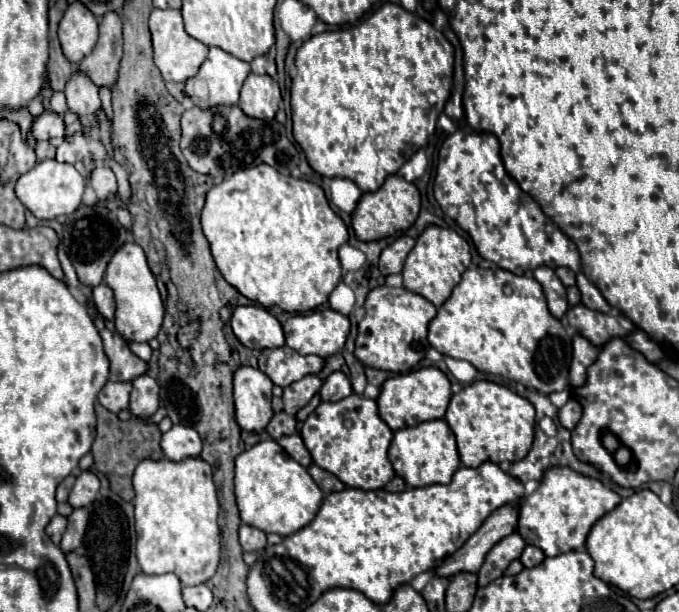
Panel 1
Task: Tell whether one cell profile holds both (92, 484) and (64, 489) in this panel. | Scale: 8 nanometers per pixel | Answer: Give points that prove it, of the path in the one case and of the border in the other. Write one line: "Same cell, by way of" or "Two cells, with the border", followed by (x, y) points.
Two cells, with the border (68, 501), (74, 482), (76, 481), (75, 474)

